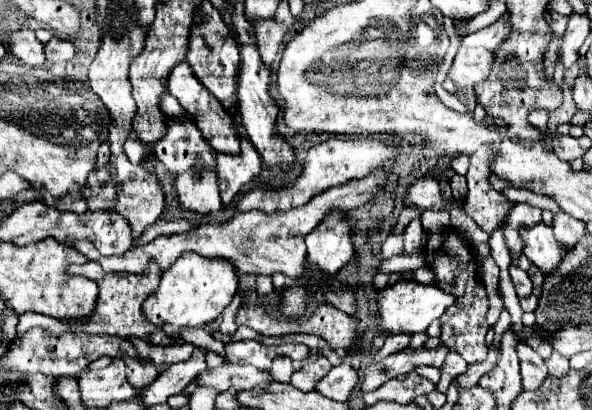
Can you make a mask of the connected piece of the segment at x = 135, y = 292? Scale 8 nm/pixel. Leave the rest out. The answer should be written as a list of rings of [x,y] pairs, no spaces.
[[[151,260],[147,264],[147,270],[143,274],[127,274],[127,272],[103,272],[101,266],[97,262],[89,262],[89,278],[95,280],[99,284],[99,300],[95,306],[95,314],[91,318],[87,318],[87,322],[55,322],[53,318],[23,318],[23,314],[19,316],[19,332],[25,332],[33,326],[43,326],[49,332],[61,332],[61,330],[79,330],[79,332],[89,332],[89,334],[107,334],[107,336],[119,336],[119,338],[131,338],[137,336],[141,340],[151,342],[153,344],[161,344],[161,346],[173,346],[177,340],[169,338],[161,326],[151,324],[143,312],[141,312],[141,304],[147,300],[147,296],[151,294],[151,290],[155,290],[155,286],[159,284],[159,274],[161,268],[155,260]]]

